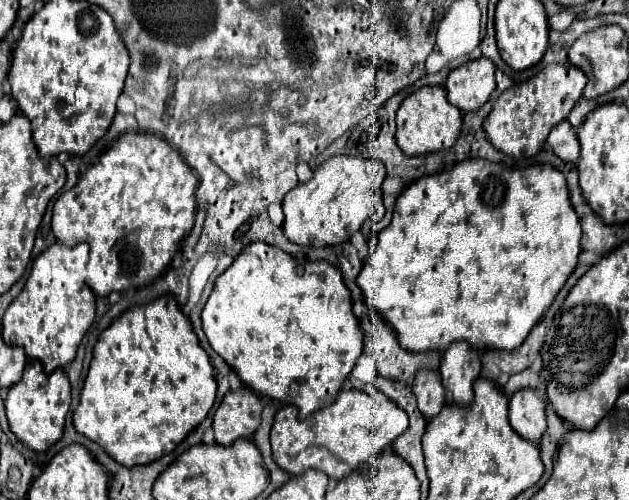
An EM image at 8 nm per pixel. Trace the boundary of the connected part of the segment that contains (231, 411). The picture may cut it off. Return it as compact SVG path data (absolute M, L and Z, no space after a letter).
M242 386L238 390L226 392L212 418L216 442L230 446L238 438L250 438L260 424L260 414L262 404L252 388Z

